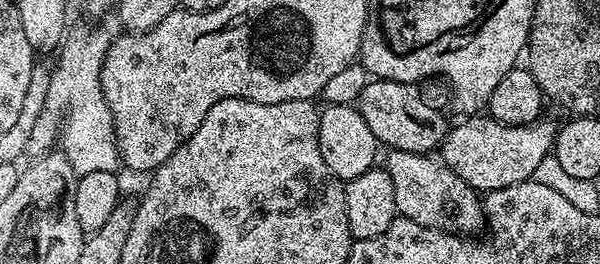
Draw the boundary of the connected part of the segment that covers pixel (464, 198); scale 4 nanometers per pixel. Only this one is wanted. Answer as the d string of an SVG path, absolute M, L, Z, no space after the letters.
M388 150L386 156L386 169L390 180L394 180L394 200L399 217L414 220L414 224L422 224L426 228L461 236L476 236L485 229L481 195L470 184L466 184L462 176L445 166L443 161L427 154L401 150Z

